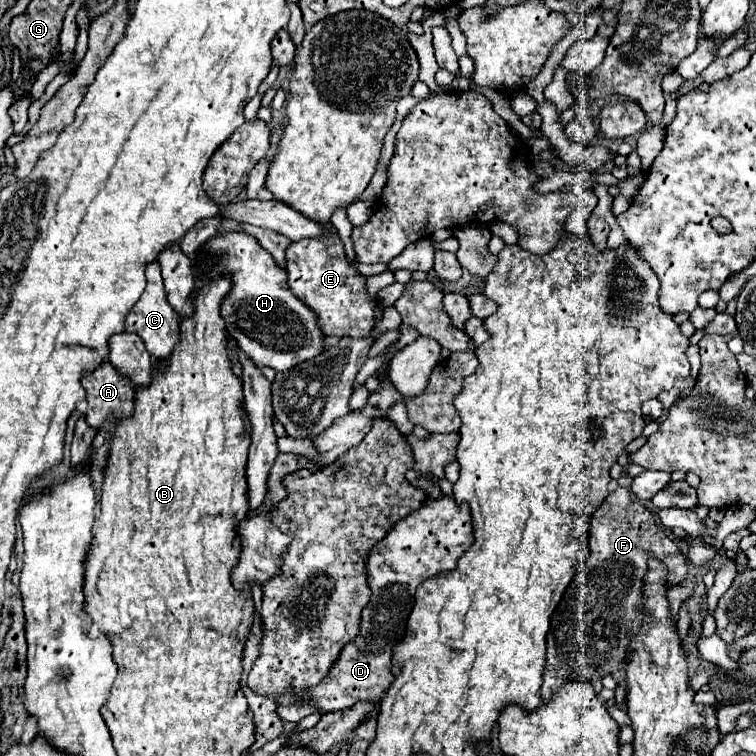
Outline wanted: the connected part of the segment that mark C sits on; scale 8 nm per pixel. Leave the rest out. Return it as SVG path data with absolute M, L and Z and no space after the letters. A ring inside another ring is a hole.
M157 261L149 263L147 269L145 269L145 273L147 273L147 289L143 291L141 299L133 305L133 309L129 311L129 315L125 319L125 331L137 333L145 341L147 351L155 359L165 359L173 351L175 343L179 341L179 315L175 313L175 309L169 305L169 301L165 297L159 263Z

